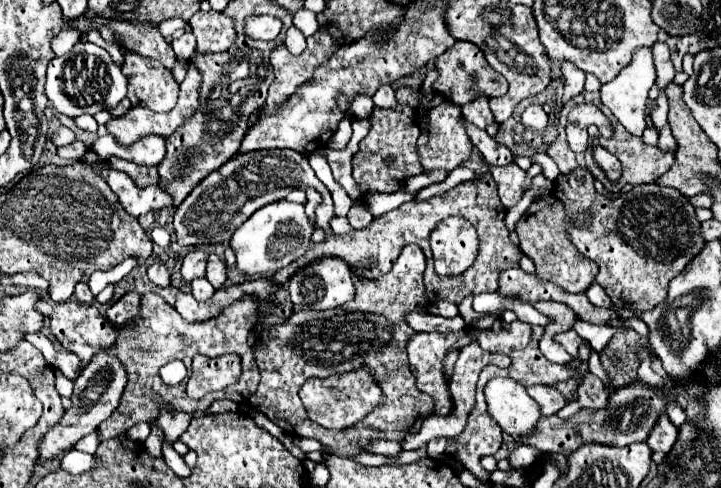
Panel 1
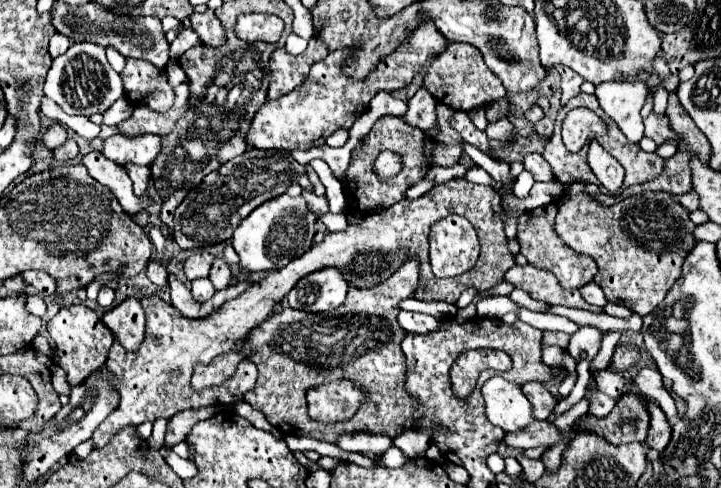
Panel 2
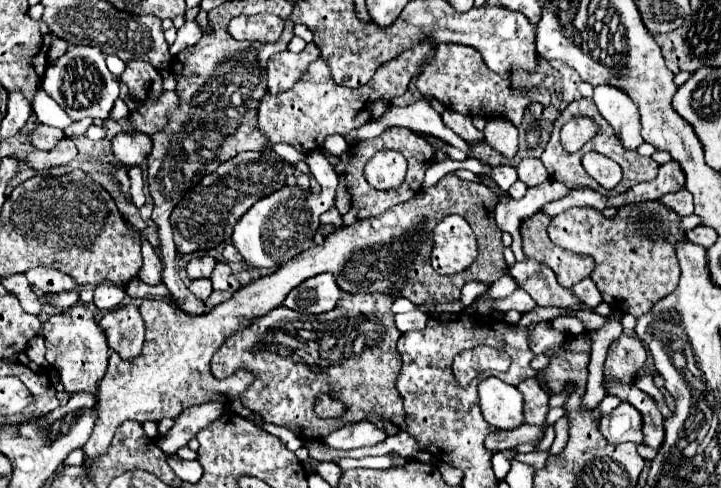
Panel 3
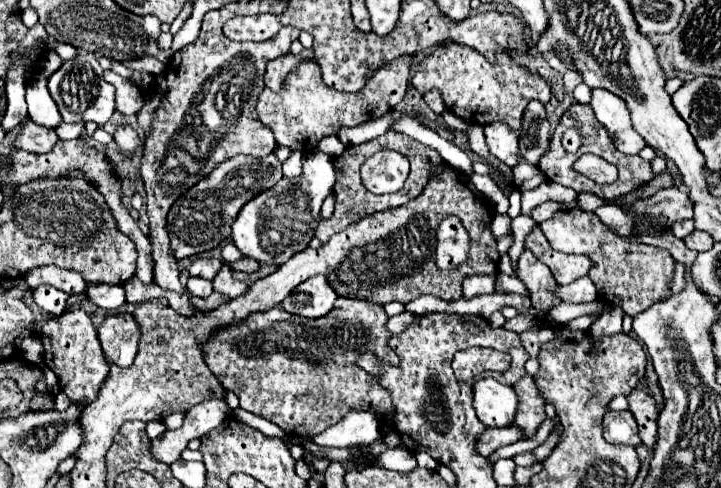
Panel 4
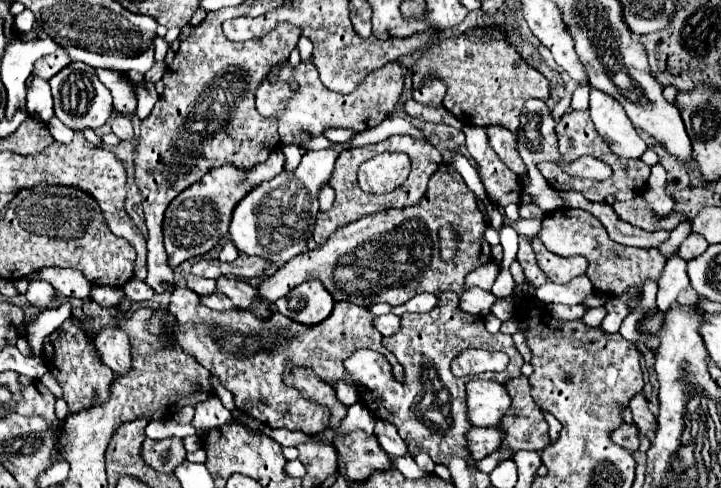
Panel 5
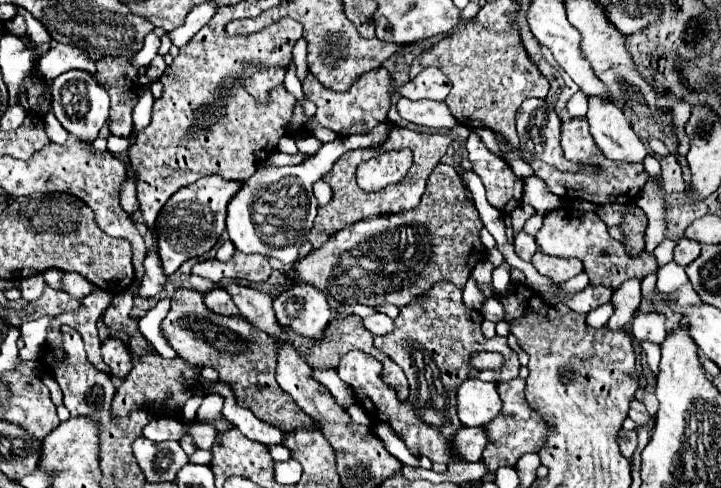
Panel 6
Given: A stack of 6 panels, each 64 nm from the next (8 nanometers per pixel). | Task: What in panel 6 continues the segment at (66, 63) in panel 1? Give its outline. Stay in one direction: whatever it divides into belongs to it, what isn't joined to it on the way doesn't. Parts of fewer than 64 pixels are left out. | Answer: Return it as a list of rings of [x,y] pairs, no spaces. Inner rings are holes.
[[[70,70],[52,80],[52,112],[72,136],[80,138],[82,144],[92,144],[96,140],[100,128],[108,120],[108,108],[110,96],[104,88],[98,86],[90,72]]]

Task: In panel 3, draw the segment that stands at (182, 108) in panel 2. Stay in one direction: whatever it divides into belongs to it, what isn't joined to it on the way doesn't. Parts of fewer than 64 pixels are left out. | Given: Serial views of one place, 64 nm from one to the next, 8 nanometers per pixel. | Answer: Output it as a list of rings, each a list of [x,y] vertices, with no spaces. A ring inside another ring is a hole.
[[[174,90],[164,92],[164,96],[160,96],[160,100],[154,100],[152,104],[142,104],[138,110],[134,110],[130,114],[130,122],[132,122],[134,130],[144,132],[144,134],[154,134],[164,128],[166,112],[176,108],[176,104],[178,104],[178,94]]]

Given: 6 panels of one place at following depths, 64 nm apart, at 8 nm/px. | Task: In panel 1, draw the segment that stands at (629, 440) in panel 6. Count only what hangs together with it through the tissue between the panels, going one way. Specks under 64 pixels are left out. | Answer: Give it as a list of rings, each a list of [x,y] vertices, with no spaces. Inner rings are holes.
[[[634,382],[626,388],[620,388],[616,392],[612,392],[610,396],[610,406],[606,410],[588,410],[582,408],[580,412],[572,414],[568,420],[562,420],[558,416],[548,416],[548,418],[540,418],[540,424],[536,424],[536,432],[532,432],[532,436],[522,436],[518,438],[518,442],[522,444],[530,444],[542,452],[554,454],[570,454],[574,452],[580,444],[584,442],[596,442],[596,444],[610,444],[610,446],[628,446],[632,442],[644,442],[650,434],[650,430],[654,428],[658,416],[666,410],[666,398],[646,386],[642,386],[640,382]]]

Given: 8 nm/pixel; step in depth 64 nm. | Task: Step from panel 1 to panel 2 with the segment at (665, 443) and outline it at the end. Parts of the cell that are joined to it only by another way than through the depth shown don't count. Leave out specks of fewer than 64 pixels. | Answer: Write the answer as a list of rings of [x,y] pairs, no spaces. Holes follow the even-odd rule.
[[[646,400],[644,404],[648,404],[648,412],[652,416],[650,420],[650,428],[648,428],[648,440],[646,444],[658,452],[662,452],[670,440],[670,424],[664,416],[664,412],[660,410],[660,406],[654,400]]]

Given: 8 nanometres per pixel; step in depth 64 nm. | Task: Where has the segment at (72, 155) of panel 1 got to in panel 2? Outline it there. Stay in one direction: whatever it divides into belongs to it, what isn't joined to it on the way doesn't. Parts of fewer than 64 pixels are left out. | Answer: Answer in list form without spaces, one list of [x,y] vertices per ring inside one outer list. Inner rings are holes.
[[[68,138],[60,148],[56,148],[56,150],[52,150],[52,156],[56,158],[56,160],[70,160],[76,158],[78,155],[78,144],[72,140],[72,138]]]

